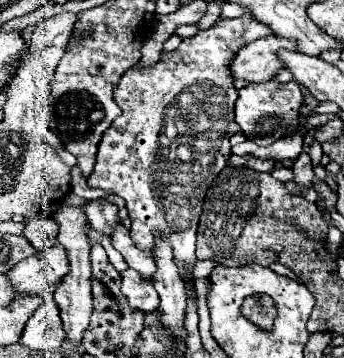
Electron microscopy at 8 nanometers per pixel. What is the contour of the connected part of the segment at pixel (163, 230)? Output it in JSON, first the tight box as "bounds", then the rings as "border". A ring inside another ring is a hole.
{"bounds":[88,16,274,276],"border":[[[240,16],[240,18],[222,18],[218,20],[218,24],[214,24],[212,28],[208,30],[200,30],[194,38],[186,38],[182,40],[182,44],[172,50],[172,52],[162,52],[160,54],[160,60],[152,66],[134,66],[130,68],[130,72],[126,72],[126,76],[122,76],[122,80],[118,82],[118,88],[114,88],[114,100],[116,104],[122,108],[122,114],[114,120],[114,124],[104,132],[100,144],[98,144],[98,154],[96,154],[96,166],[94,166],[94,172],[88,176],[88,186],[92,188],[102,188],[102,190],[110,190],[118,196],[122,196],[126,200],[126,210],[130,214],[130,220],[132,220],[132,232],[130,232],[130,238],[134,240],[134,244],[138,244],[140,250],[144,252],[152,252],[154,244],[158,238],[164,238],[172,244],[172,250],[174,250],[174,256],[176,256],[176,266],[180,268],[180,274],[182,276],[188,276],[196,264],[196,256],[194,256],[194,250],[196,250],[196,228],[198,228],[198,218],[200,218],[200,212],[202,212],[202,204],[204,204],[204,196],[206,196],[206,190],[210,188],[210,184],[214,182],[214,178],[218,176],[218,172],[226,166],[228,158],[230,158],[230,136],[238,132],[238,124],[234,122],[234,102],[236,102],[236,96],[238,96],[238,90],[234,88],[234,76],[230,76],[230,60],[234,60],[234,52],[238,52],[238,48],[242,48],[242,44],[250,44],[262,36],[270,36],[274,32],[270,32],[270,28],[266,28],[266,24],[258,24],[258,20],[254,20],[254,16]]]}

